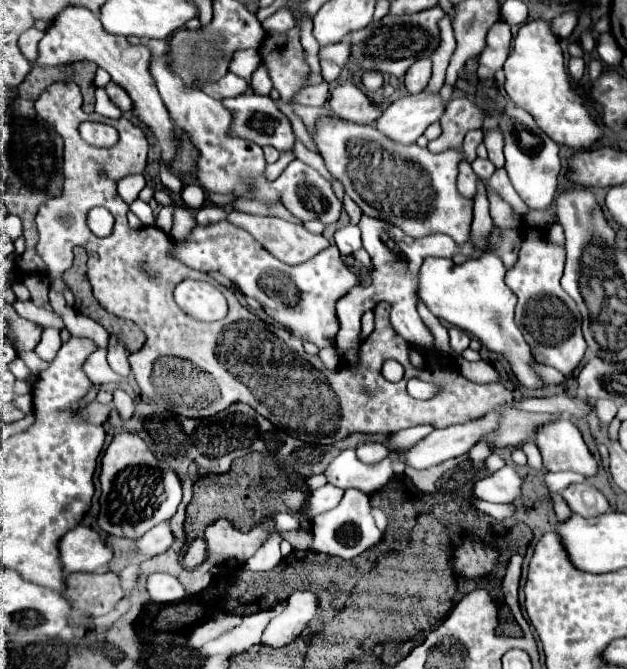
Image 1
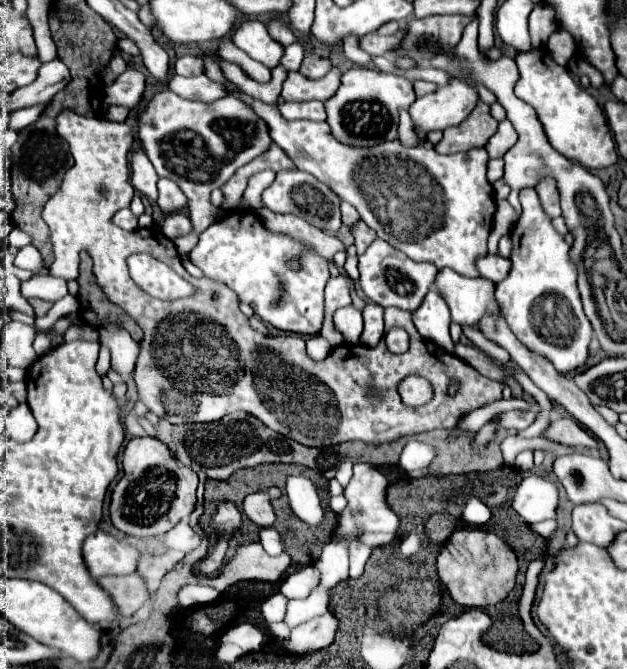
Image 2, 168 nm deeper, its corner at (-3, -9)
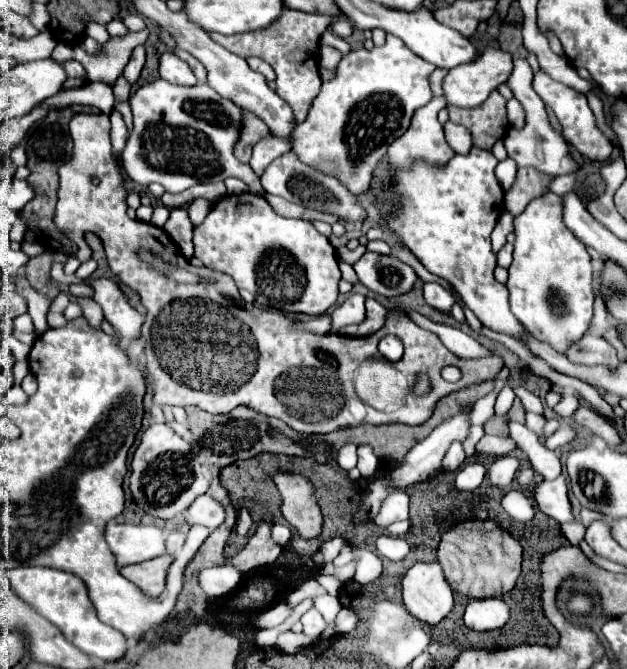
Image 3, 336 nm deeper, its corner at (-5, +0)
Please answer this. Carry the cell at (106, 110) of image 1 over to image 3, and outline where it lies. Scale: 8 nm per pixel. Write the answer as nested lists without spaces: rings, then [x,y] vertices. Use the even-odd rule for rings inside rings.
[[[120,75],[118,79],[116,79],[116,85],[114,85],[114,97],[118,99],[118,101],[128,101],[128,97],[130,97],[130,83],[124,79],[124,75]]]

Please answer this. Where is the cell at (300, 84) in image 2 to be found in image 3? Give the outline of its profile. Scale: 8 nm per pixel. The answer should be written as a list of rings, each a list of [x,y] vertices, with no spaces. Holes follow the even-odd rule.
[[[320,46],[319,62],[324,62],[324,68],[335,71],[338,63],[340,63],[340,59],[342,59],[342,55],[340,55],[340,51],[336,51],[334,47]]]

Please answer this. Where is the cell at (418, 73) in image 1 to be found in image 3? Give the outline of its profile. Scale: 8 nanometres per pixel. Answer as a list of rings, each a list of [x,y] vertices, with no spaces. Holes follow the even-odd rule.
[[[436,69],[434,73],[432,73],[432,77],[430,77],[430,85],[432,85],[432,95],[434,97],[440,97],[444,91],[442,91],[442,81],[444,81],[444,77],[446,77],[446,69]]]

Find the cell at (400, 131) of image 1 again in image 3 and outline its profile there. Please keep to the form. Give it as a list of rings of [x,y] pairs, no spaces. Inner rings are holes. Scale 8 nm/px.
[[[486,47],[474,61],[454,67],[448,71],[444,79],[444,95],[448,99],[448,105],[458,105],[458,107],[478,107],[482,105],[488,95],[498,89],[498,85],[506,83],[508,77],[512,75],[512,53],[502,51],[500,47]]]

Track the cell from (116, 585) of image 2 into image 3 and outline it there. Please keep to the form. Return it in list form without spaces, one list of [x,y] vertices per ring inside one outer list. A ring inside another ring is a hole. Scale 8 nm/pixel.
[[[162,555],[144,563],[122,567],[120,573],[132,583],[136,583],[146,595],[158,597],[166,587],[166,575],[172,561],[174,561],[172,555]]]

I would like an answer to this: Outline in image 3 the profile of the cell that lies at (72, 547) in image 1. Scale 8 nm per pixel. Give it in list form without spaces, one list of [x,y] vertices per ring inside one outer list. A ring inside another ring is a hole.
[[[108,523],[106,541],[120,567],[160,557],[166,551],[166,531],[156,525]]]

